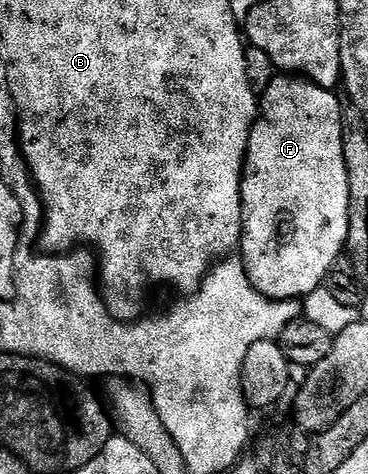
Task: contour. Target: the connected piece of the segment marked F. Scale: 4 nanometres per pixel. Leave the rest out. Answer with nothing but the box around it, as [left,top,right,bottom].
[242,78,352,300]

